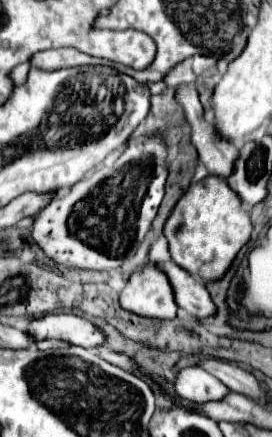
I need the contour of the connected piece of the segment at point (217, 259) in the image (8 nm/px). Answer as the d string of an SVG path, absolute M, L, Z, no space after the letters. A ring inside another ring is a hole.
M214 175L192 183L164 225L172 261L192 275L198 275L202 281L220 281L228 271L228 257L238 255L250 241L250 233L252 223L248 209L228 187L226 179Z

